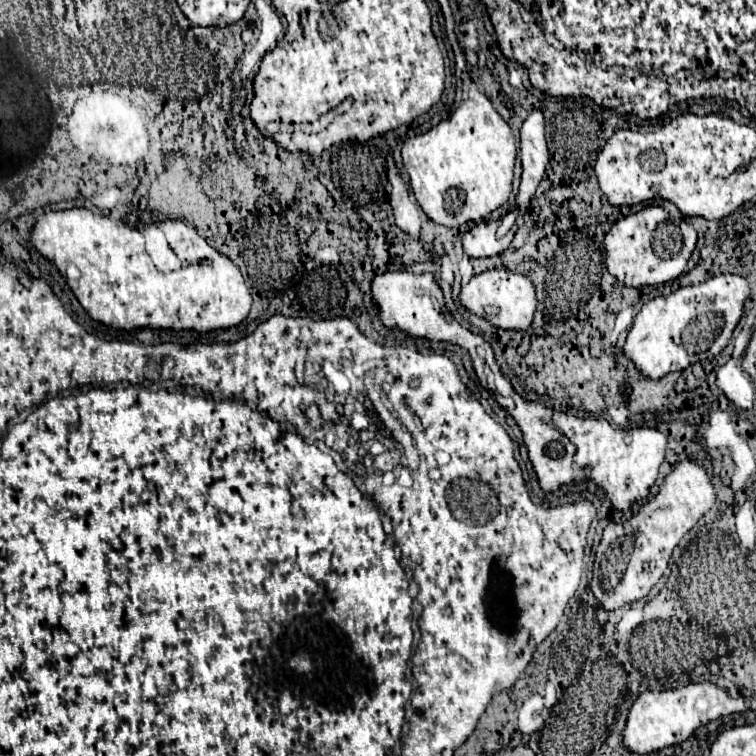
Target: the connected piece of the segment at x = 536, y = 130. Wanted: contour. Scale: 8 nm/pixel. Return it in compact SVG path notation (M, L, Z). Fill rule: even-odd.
M532 110L520 128L520 158L522 175L516 206L524 212L530 206L540 180L548 166L548 148L544 138L544 116L540 110Z

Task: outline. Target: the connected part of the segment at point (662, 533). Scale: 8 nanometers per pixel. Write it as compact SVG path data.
M686 458L686 460L678 462L676 468L666 476L664 484L660 486L660 492L652 500L648 500L630 520L626 520L622 524L610 522L602 534L598 548L596 548L594 572L592 572L592 584L590 584L600 606L604 610L616 610L624 604L630 604L630 602L646 596L650 592L650 588L664 574L672 550L678 546L682 536L710 510L710 502L714 502L714 500L716 500L716 490L710 484L708 472L702 466L698 466L694 460Z

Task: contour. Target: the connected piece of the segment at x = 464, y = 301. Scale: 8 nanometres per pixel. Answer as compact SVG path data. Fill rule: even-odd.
M496 268L496 270L486 270L482 274L472 276L470 282L460 290L460 304L468 312L494 324L496 328L526 330L532 324L532 318L536 312L536 292L532 282L526 276L514 274L506 268L502 270Z

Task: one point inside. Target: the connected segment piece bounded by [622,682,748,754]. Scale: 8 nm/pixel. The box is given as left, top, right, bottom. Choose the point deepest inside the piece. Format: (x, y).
(659, 718)

